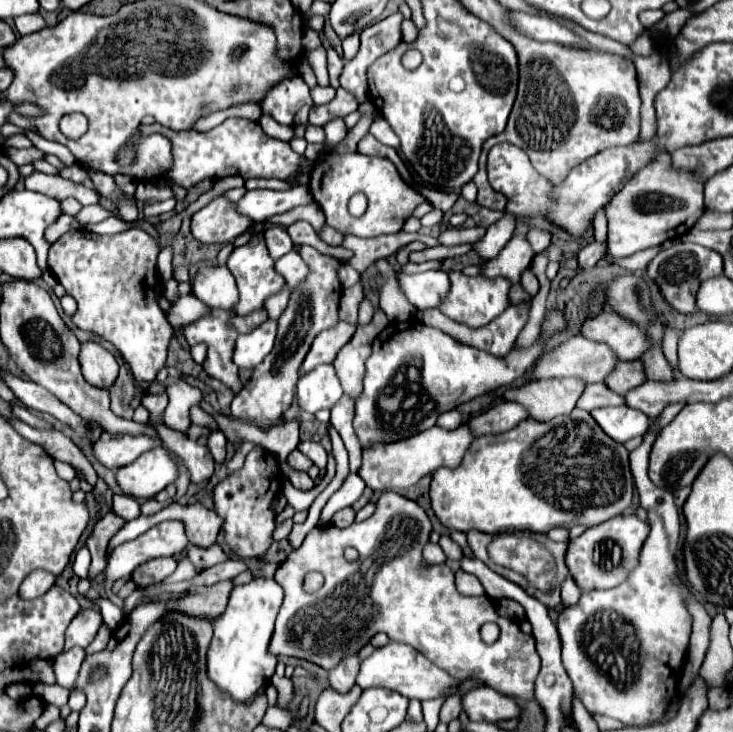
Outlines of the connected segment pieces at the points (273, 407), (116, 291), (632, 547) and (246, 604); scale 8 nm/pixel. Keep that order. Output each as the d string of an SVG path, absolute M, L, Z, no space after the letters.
M301 245L299 255L309 265L311 273L309 273L307 281L303 281L291 293L289 307L279 317L277 339L275 339L273 351L267 355L267 359L263 359L263 363L253 371L247 385L231 401L233 417L247 419L263 431L271 429L275 425L275 421L291 405L295 383L299 379L299 367L301 367L313 339L317 337L317 333L321 333L323 329L335 327L339 323L337 305L339 305L339 297L341 297L341 283L337 277L337 261L321 255L317 249L313 249L309 245Z
M73 229L51 245L47 261L51 273L77 301L77 313L73 315L73 323L83 331L91 331L111 341L121 351L125 363L131 367L137 387L145 387L145 383L155 381L157 371L165 365L167 347L173 337L173 327L167 321L163 309L159 307L163 287L157 273L157 255L159 239L151 237L143 229L129 229L117 235L97 235L87 229Z
M617 515L615 519L609 519L599 527L591 527L583 535L573 539L567 547L565 563L579 589L611 589L619 585L627 577L627 571L635 567L639 547L643 545L643 539L647 539L647 527L649 525L637 515Z
M259 577L247 585L235 587L229 595L229 605L227 605L225 613L213 621L213 639L207 649L207 677L215 683L215 687L221 693L229 695L237 703L247 703L251 697L255 697L255 693L261 691L261 687L265 687L269 683L271 675L275 673L277 659L269 651L269 641L273 635L273 623L275 623L277 611L281 607L281 601L283 601L283 589L275 583L275 579Z

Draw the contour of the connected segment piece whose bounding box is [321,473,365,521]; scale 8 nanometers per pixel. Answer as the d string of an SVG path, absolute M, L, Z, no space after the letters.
M349 473L347 479L343 481L341 489L339 489L337 493L333 493L331 499L327 501L327 505L323 507L321 517L329 521L335 511L339 511L339 509L343 509L343 507L351 507L351 505L361 497L363 489L365 489L365 481L363 481L359 475Z

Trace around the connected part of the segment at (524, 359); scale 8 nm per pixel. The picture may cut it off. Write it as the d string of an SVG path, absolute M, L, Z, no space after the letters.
M553 313L547 321L543 321L541 329L543 333L529 349L511 349L507 357L497 359L485 351L455 341L441 329L427 327L419 321L391 323L373 341L373 353L367 359L367 373L363 379L365 389L361 399L355 403L353 429L361 447L369 449L377 443L409 439L435 427L441 413L451 411L477 395L509 385L541 355L543 343L565 329L565 319Z

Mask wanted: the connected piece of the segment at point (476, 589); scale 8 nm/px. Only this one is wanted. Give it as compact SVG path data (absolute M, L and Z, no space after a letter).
M457 571L455 579L457 579L457 589L463 595L483 595L485 593L483 585L479 583L479 579L475 579L475 575L469 575L465 571Z

